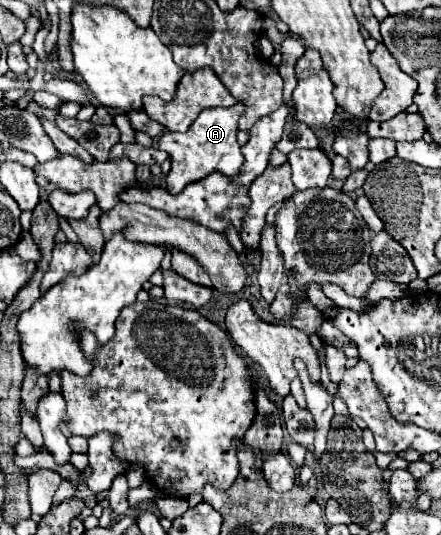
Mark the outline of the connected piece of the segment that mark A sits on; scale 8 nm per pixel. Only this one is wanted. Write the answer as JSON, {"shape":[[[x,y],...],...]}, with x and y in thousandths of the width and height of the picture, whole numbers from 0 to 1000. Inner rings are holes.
{"shape":[[[542,191],[528,202],[465,202],[465,209],[447,217],[424,247],[406,250],[379,243],[361,254],[356,277],[374,280],[388,295],[388,318],[379,325],[379,355],[388,363],[406,363],[424,344],[447,340],[488,318],[506,321],[510,329],[533,329],[546,318],[551,288],[546,273],[537,269],[537,228],[551,209],[556,198]]]}

